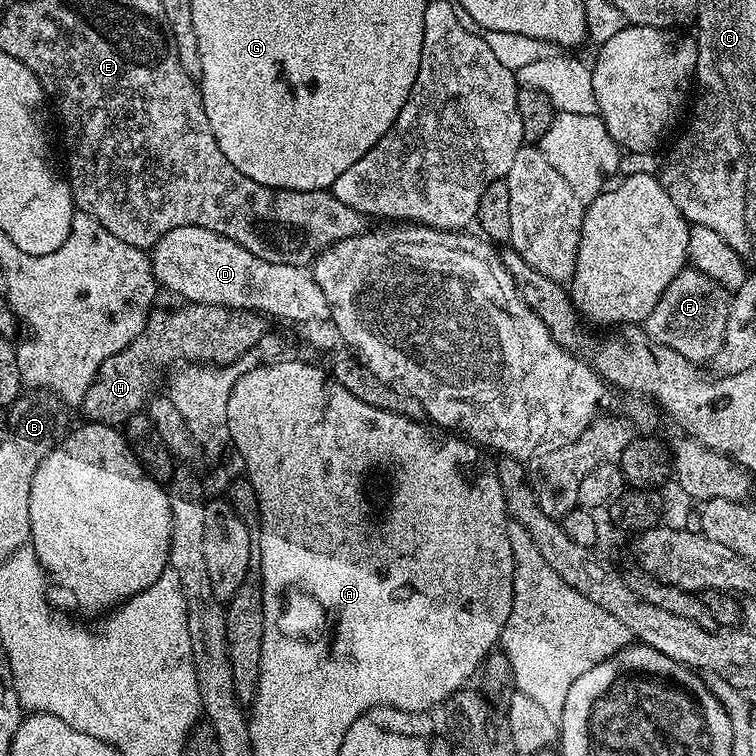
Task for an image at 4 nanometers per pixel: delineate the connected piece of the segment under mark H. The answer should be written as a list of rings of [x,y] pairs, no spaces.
[[[184,302],[179,306],[177,312],[157,307],[148,316],[142,335],[102,362],[96,381],[84,395],[82,411],[85,421],[122,426],[136,412],[145,411],[154,395],[152,387],[156,380],[163,381],[171,366],[191,362],[195,356],[204,356],[204,332],[196,332],[196,304]]]

